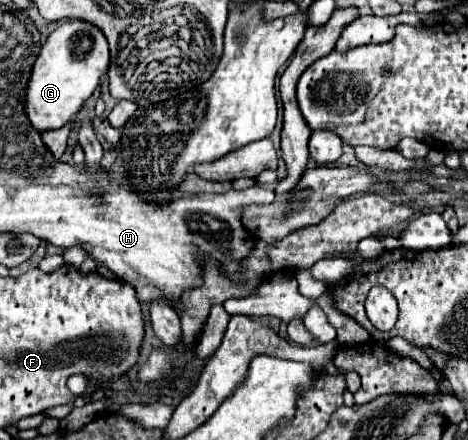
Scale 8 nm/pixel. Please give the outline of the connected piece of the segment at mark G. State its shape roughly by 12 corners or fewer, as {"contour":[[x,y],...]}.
{"contour":[[64,21],[42,45],[24,109],[42,133],[70,123],[108,73],[108,41]]}

